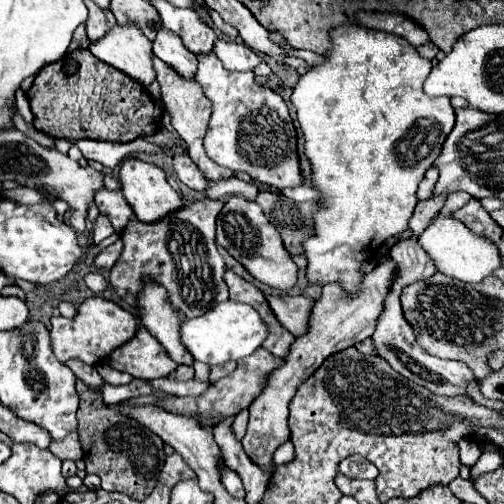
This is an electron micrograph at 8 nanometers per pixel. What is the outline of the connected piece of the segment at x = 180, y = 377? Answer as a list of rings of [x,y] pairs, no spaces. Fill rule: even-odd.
[[[178,366],[168,378],[170,380],[178,380],[178,382],[188,382],[188,380],[194,378],[194,368],[190,368],[190,366]]]

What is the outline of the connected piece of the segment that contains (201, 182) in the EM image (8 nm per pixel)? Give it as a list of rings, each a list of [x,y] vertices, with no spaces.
[[[174,156],[174,172],[176,176],[188,186],[198,192],[204,192],[206,188],[206,178],[198,170],[198,166],[190,160],[190,156]]]

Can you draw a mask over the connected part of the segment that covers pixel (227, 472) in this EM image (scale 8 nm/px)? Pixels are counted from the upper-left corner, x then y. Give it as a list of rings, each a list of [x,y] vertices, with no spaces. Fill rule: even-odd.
[[[224,464],[224,468],[222,468],[222,486],[228,490],[228,494],[230,496],[234,496],[234,498],[238,498],[238,500],[242,500],[244,498],[244,486],[242,486],[242,480],[240,480],[240,476],[232,470],[232,468],[228,468],[226,464]]]

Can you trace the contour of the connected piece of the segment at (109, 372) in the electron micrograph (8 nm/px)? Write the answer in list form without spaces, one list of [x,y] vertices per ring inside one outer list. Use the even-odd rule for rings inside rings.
[[[96,364],[96,370],[100,372],[100,376],[108,382],[108,384],[112,384],[112,386],[122,386],[122,384],[128,384],[130,380],[132,380],[132,376],[130,374],[126,374],[126,372],[118,372],[118,370],[114,370],[114,368],[110,368],[108,364]]]

